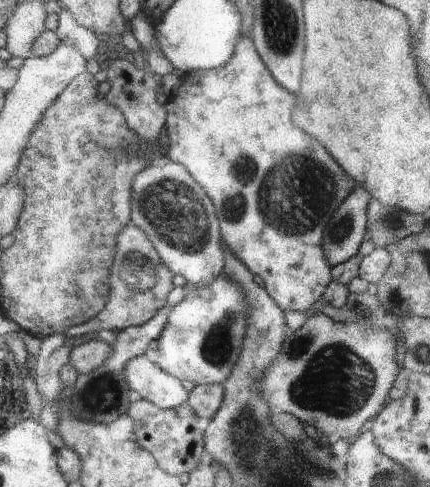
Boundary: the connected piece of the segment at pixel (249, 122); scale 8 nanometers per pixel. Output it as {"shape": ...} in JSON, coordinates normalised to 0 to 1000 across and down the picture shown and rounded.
{"shape":[[[581,70],[560,72],[551,99],[544,99],[540,119],[521,129],[521,136],[498,140],[488,146],[442,148],[433,152],[428,170],[419,177],[407,197],[400,197],[386,214],[391,228],[388,261],[393,267],[393,322],[400,331],[419,333],[442,347],[451,366],[479,388],[488,407],[498,411],[502,421],[505,450],[512,454],[514,493],[523,493],[530,509],[544,517],[544,526],[560,534],[581,559],[600,563],[614,579],[614,595],[635,618],[653,632],[667,639],[698,639],[712,645],[721,637],[726,624],[749,616],[758,591],[774,577],[772,544],[758,538],[753,515],[749,513],[749,485],[758,458],[772,439],[786,431],[786,423],[809,407],[814,390],[819,390],[819,370],[809,366],[809,357],[772,329],[772,320],[758,312],[758,304],[735,292],[730,283],[721,283],[716,275],[707,275],[702,267],[693,267],[679,251],[679,234],[693,218],[693,205],[684,193],[665,189],[651,172],[642,172],[642,164],[628,156],[628,148],[619,144],[607,113],[598,105],[598,97],[586,82]]]}

